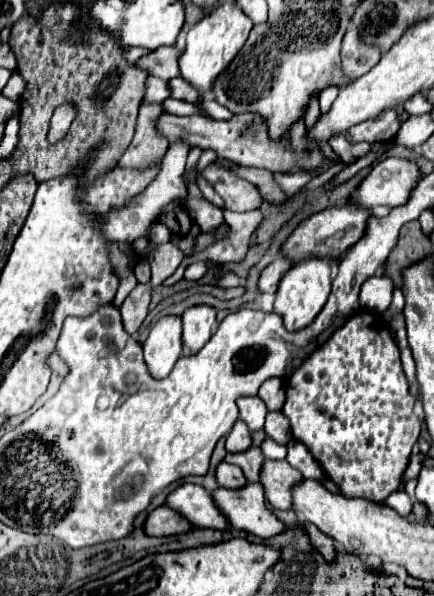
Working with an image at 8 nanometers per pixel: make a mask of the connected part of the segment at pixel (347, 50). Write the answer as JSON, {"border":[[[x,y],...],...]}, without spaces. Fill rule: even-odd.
{"border":[[[349,29],[341,43],[341,73],[345,79],[357,79],[365,71],[369,71],[377,61],[381,53],[377,53],[373,47],[367,47],[359,43],[359,35],[355,29]]]}

